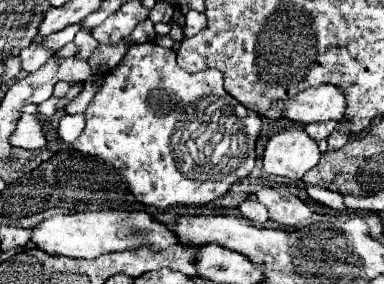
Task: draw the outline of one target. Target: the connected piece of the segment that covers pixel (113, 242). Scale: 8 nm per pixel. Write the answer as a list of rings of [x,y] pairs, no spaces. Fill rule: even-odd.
[[[102,210],[102,212],[76,212],[76,214],[56,214],[32,228],[30,242],[50,256],[70,256],[70,258],[96,258],[108,252],[120,252],[124,248],[136,246],[156,246],[170,248],[178,246],[176,236],[170,236],[168,228],[146,212],[122,212],[122,210]]]

